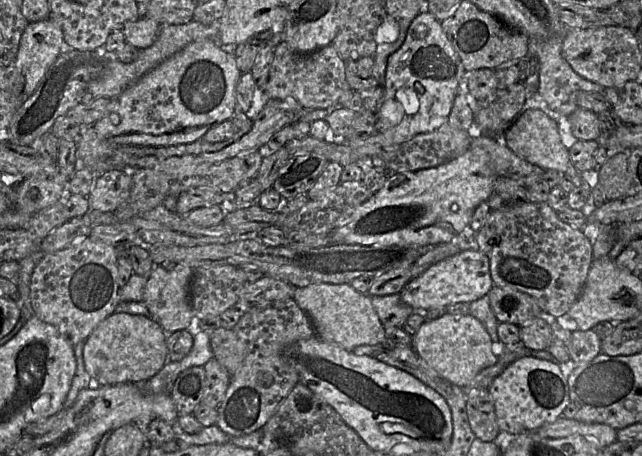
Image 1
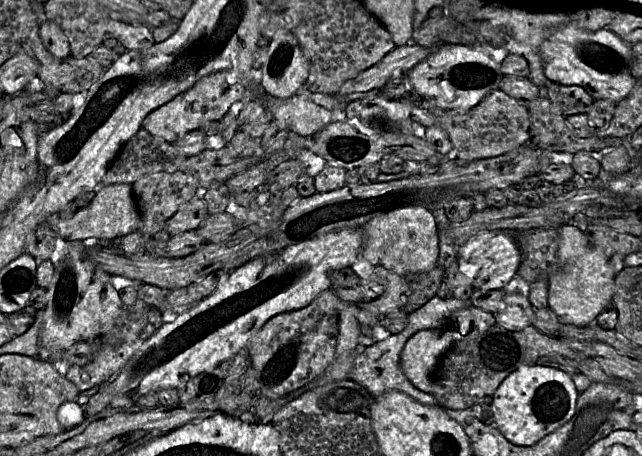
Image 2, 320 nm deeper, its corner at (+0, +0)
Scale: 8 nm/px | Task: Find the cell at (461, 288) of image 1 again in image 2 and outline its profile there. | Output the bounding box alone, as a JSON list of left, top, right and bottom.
[457,230,522,290]

